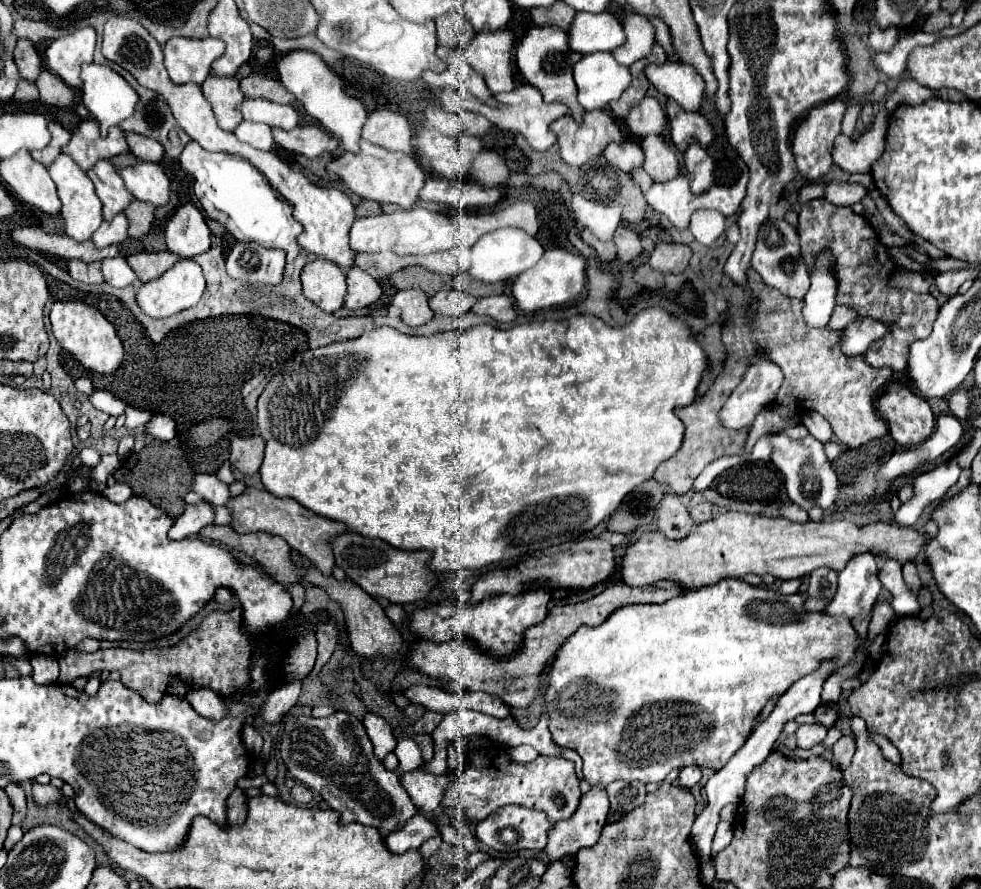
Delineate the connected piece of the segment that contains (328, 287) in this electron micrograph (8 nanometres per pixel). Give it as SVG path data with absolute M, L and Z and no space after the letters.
M313 260L301 272L303 294L325 312L335 312L343 306L347 294L343 270L329 260Z

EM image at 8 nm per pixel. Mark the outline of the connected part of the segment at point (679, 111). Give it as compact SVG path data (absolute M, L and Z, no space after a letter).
M671 98L665 104L667 122L669 122L669 134L671 142L677 150L685 150L689 146L689 140L695 138L703 148L707 148L713 142L713 128L699 112L687 112Z

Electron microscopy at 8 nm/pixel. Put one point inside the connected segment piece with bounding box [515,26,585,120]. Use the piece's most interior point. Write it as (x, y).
(543, 57)

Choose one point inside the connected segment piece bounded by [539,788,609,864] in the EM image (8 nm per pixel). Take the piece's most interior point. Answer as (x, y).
(583, 828)

